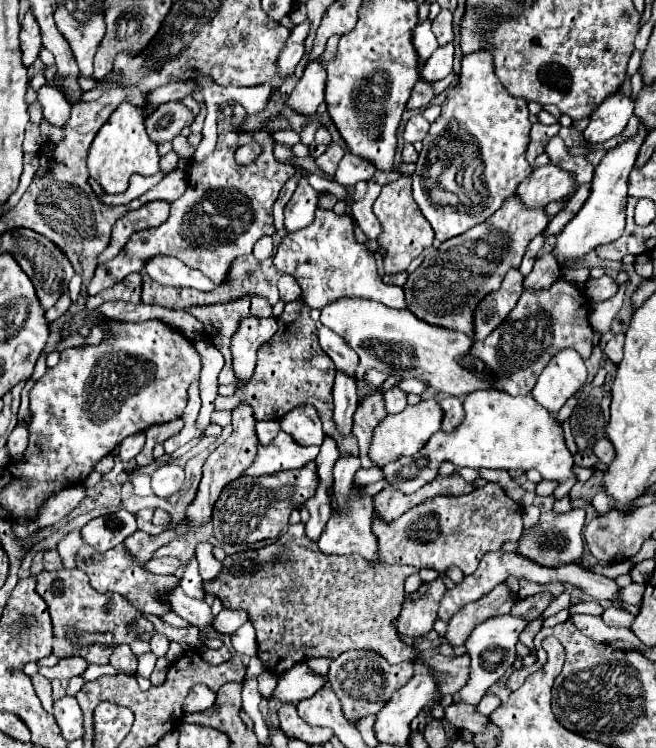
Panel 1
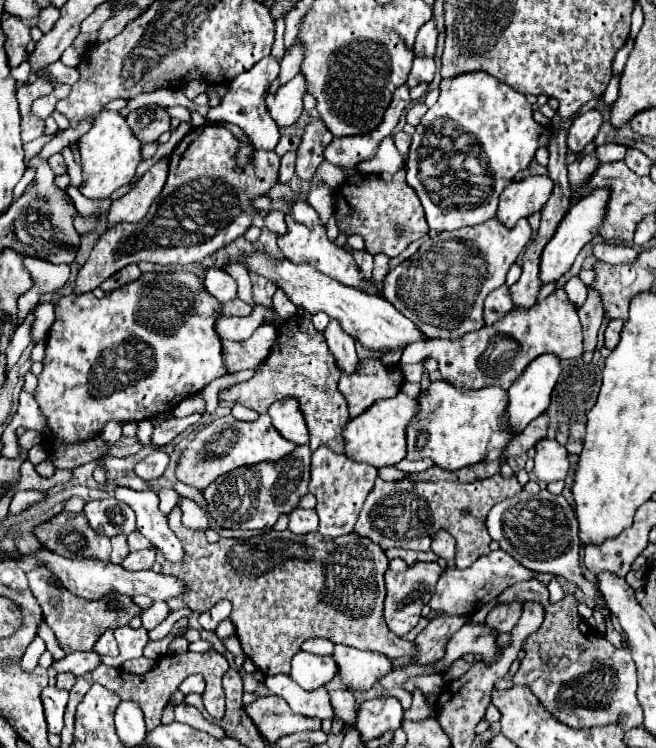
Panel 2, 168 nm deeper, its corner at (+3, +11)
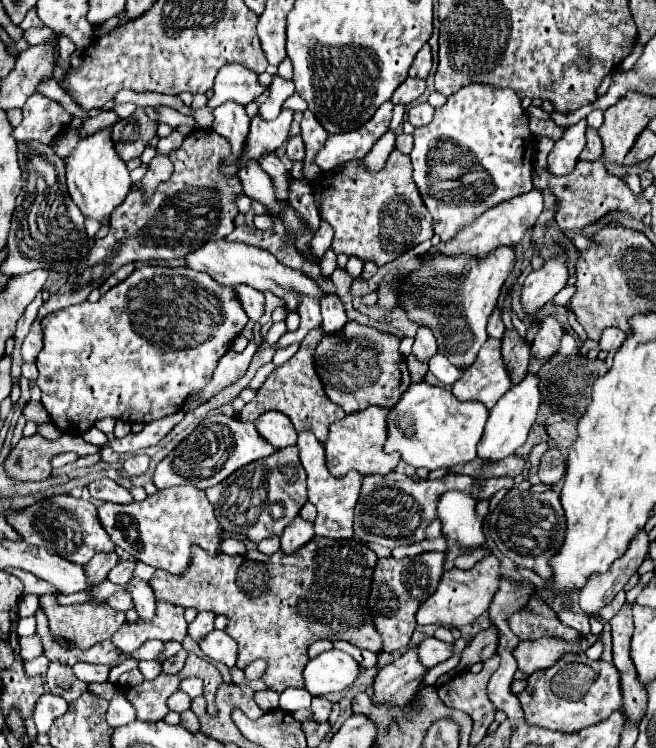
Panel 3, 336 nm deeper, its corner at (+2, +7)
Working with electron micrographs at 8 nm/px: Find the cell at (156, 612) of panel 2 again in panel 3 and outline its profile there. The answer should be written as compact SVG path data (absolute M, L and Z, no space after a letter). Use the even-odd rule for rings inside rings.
M133 578L129 584L131 584L131 598L135 602L135 610L139 618L151 620L155 616L155 594L151 586L139 578Z

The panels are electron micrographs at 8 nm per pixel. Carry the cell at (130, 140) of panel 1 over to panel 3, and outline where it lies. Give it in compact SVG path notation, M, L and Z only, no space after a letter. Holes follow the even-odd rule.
M103 128L97 134L79 140L73 154L65 160L67 164L67 186L71 200L79 206L83 216L97 218L99 222L107 220L117 204L125 200L131 192L133 182L127 170L127 164L121 160L113 144L113 128Z

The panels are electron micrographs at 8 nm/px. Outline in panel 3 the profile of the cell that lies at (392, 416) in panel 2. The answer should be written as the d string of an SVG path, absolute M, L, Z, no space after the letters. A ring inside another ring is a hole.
M371 406L371 408L365 408L363 412L349 414L343 420L331 424L327 444L325 444L327 464L331 468L331 474L345 476L351 470L357 470L363 476L393 472L397 468L401 456L399 456L399 452L387 454L383 450L383 446L387 442L387 418L389 418L389 408Z

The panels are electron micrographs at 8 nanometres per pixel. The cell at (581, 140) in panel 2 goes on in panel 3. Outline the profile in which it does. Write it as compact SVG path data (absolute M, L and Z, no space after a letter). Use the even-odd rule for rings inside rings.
M581 120L573 126L569 126L563 134L561 140L555 142L555 148L551 150L547 164L549 164L549 172L555 176L563 176L569 174L575 164L577 158L581 154L581 150L585 148L585 130L587 130L587 120Z

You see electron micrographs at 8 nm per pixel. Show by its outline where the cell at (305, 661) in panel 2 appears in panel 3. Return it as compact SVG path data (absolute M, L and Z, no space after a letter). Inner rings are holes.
M339 650L323 652L311 658L303 670L305 690L313 696L327 696L349 688L359 674L359 666L351 656Z

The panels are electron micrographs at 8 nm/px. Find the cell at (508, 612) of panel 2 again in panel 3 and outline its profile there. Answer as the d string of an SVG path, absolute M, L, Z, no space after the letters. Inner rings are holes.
M489 626L487 630L481 630L471 640L471 644L461 652L461 660L457 664L457 672L465 672L473 664L491 658L497 652L497 644L499 644L499 630L497 630L497 626Z

